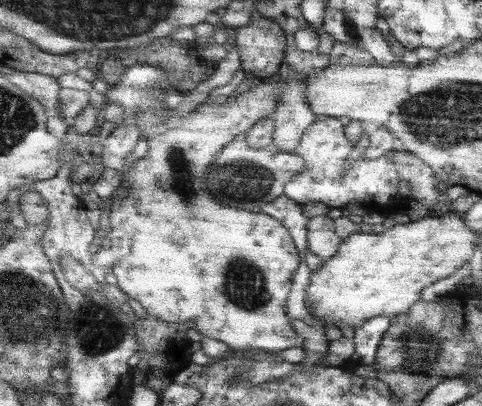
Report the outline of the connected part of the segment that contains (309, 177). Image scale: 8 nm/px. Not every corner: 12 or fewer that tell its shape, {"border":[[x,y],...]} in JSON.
{"border":[[318,117],[283,193],[331,209],[361,201],[384,217],[408,200],[390,154],[362,154],[346,125]]}

